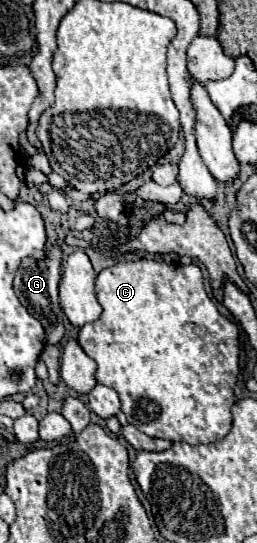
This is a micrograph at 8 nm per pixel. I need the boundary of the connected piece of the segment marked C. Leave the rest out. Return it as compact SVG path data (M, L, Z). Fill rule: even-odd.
M152 258L126 260L102 270L96 278L102 316L80 328L78 344L98 364L96 380L118 392L128 422L152 438L188 444L222 440L230 426L238 368L238 326L224 318L208 298L196 264L168 264Z

